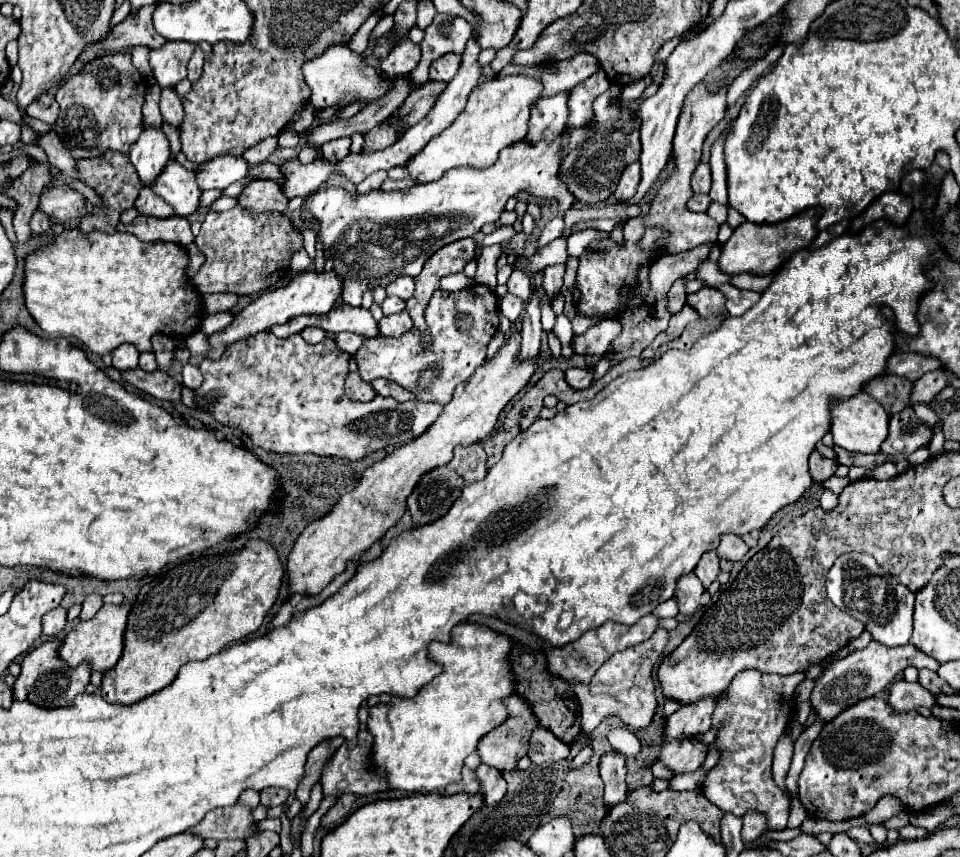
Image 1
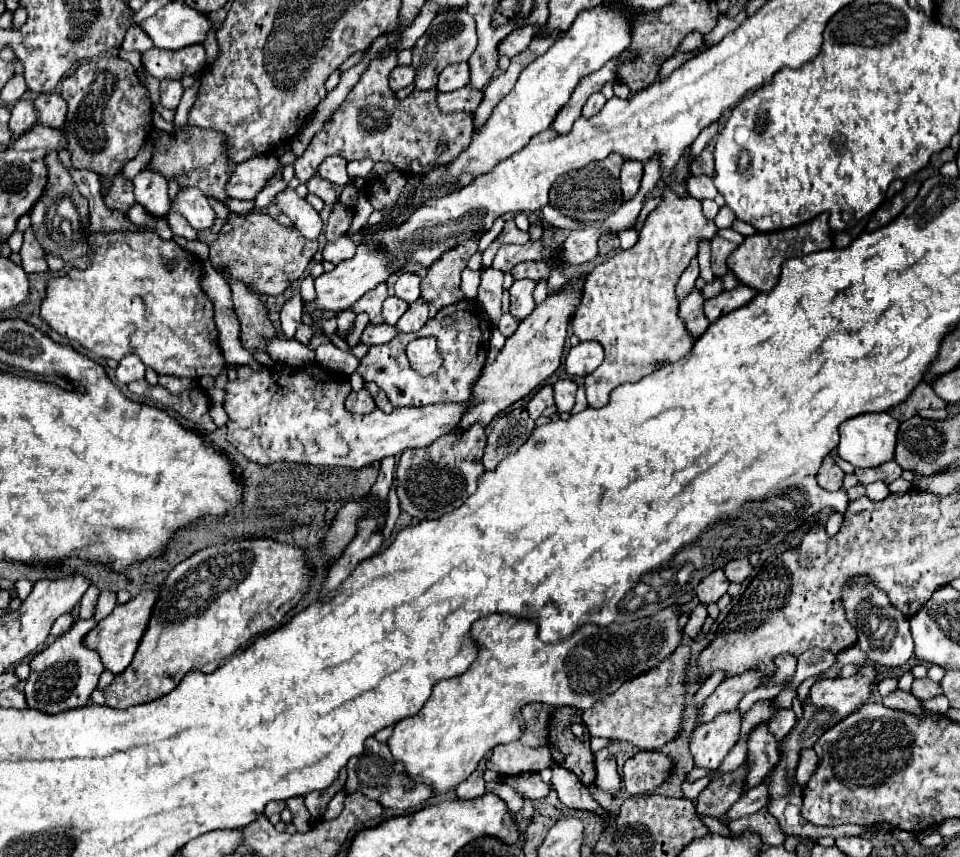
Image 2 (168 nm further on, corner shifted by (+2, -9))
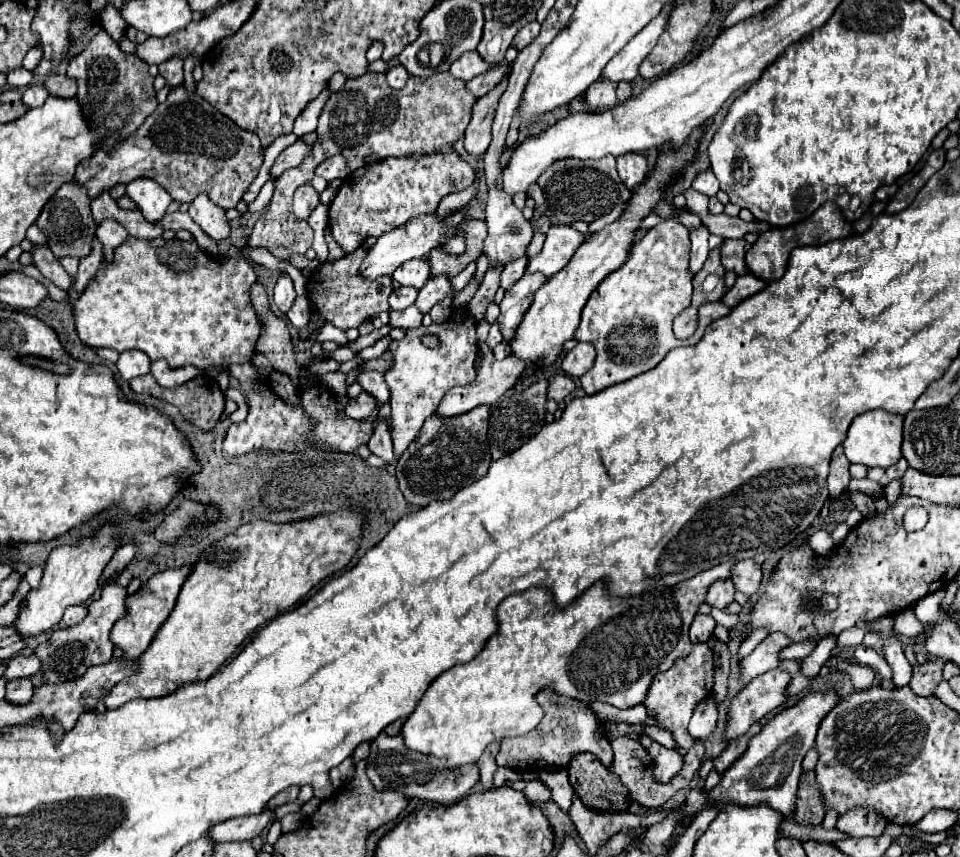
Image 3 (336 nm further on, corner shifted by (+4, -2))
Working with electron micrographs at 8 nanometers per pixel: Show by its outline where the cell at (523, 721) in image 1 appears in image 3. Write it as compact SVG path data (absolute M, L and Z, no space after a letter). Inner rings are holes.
M547 688L541 690L535 700L543 708L543 714L545 714L543 720L535 730L531 730L525 736L503 738L499 754L495 758L497 766L507 766L513 770L531 770L531 768L541 770L547 766L565 766L569 758L573 758L573 754L577 752L591 752L601 760L605 768L611 766L613 750L607 740L607 732L589 706L573 698L557 696L553 690L547 690Z

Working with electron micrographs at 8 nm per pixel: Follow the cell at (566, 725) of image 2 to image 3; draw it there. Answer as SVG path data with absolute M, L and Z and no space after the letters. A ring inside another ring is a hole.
M579 752L565 766L575 794L595 810L619 812L629 804L625 786L593 754Z

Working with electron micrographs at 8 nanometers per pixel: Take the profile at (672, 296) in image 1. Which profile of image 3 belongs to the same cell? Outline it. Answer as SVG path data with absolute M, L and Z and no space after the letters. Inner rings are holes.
M705 226L697 228L697 230L691 230L691 258L689 258L689 272L691 274L697 274L703 266L703 262L707 260L709 256L709 246L707 246L707 238L709 238L709 232L705 230Z

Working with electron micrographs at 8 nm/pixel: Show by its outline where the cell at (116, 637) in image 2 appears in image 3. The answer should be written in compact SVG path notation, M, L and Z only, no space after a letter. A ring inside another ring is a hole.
M181 566L181 568L175 568L175 570L163 570L155 576L151 576L147 580L147 584L143 584L135 594L125 598L127 612L121 620L117 620L113 624L109 638L111 638L115 648L123 650L123 656L127 660L137 660L145 652L145 648L153 640L155 632L159 630L159 626L165 622L165 618L173 610L173 602L177 600L177 590L181 590L179 586L181 586L181 582L185 582L187 572L189 572L189 566Z

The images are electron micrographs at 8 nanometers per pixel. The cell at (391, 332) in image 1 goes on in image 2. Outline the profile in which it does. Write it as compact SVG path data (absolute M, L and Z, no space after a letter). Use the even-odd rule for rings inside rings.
M421 297L409 305L407 313L399 319L399 323L395 325L399 333L411 333L411 331L417 331L421 329L429 319L429 303L423 301Z

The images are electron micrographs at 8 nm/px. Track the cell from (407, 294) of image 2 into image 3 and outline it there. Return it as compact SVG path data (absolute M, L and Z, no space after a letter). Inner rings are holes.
M413 258L405 264L401 264L393 280L397 280L401 286L415 286L417 290L429 280L429 260L427 258Z

